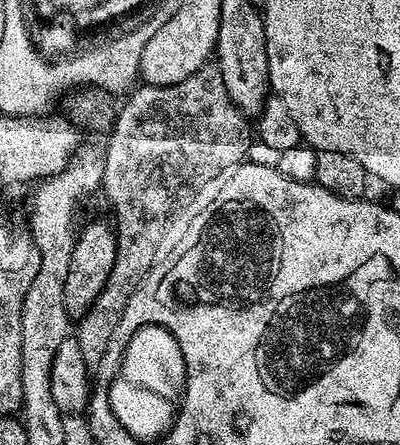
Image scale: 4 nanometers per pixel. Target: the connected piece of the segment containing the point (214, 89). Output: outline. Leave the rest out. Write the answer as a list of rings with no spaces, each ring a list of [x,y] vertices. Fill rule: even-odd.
[[[208,62],[184,82],[172,86],[135,87],[125,100],[126,105],[117,109],[109,129],[110,141],[102,160],[101,191],[106,192],[114,211],[116,262],[112,274],[108,274],[106,289],[76,324],[80,354],[90,366],[101,365],[108,338],[120,323],[128,298],[167,247],[170,231],[190,224],[202,209],[201,192],[247,159],[248,120],[228,98],[217,63]]]

